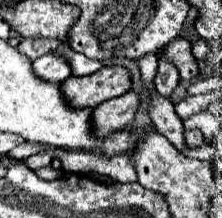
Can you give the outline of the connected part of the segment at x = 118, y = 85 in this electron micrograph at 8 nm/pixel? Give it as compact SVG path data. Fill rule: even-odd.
M122 66L100 68L90 76L70 76L62 82L62 96L72 108L96 108L130 90L130 74Z

